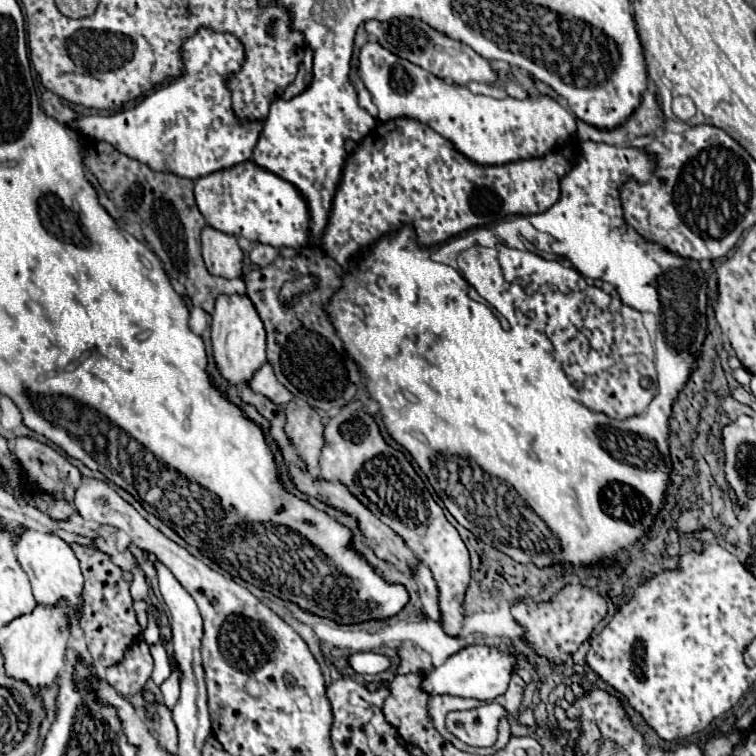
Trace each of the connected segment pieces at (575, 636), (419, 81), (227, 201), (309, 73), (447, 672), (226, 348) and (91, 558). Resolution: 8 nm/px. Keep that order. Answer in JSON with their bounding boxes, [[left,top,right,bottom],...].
[[511,585,607,665],[359,41,575,165],[195,161,309,249],[283,51,313,101],[421,645,515,701],[211,295,265,387],[71,545,141,667]]

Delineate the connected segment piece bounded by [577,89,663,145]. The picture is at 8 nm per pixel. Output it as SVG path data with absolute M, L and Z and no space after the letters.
M649 89L645 91L641 105L627 117L627 121L615 129L597 129L585 121L577 121L577 135L579 139L601 141L609 145L625 145L627 141L655 133L657 127L663 127L663 111L655 99L655 93Z

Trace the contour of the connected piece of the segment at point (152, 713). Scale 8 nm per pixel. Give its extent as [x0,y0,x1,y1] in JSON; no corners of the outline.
[143,691,177,755]

